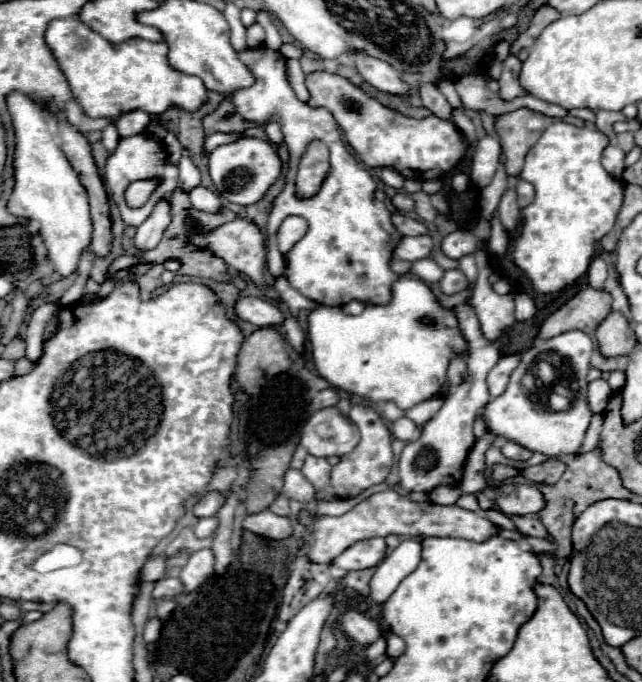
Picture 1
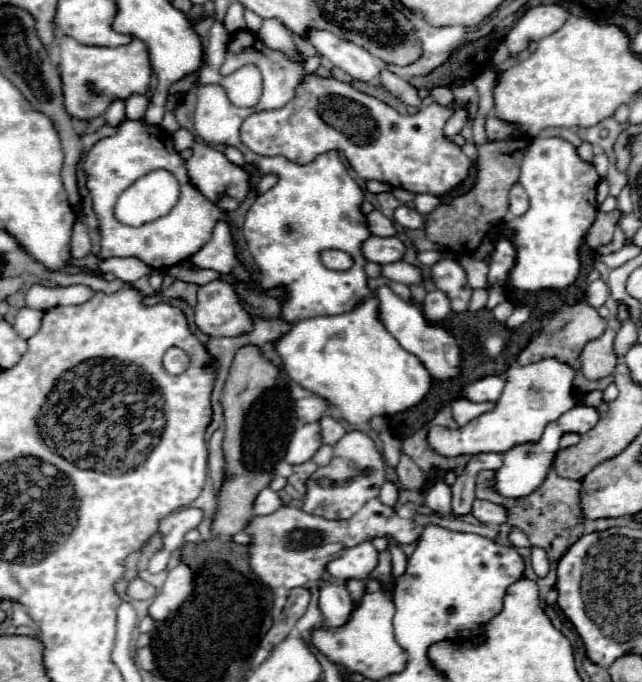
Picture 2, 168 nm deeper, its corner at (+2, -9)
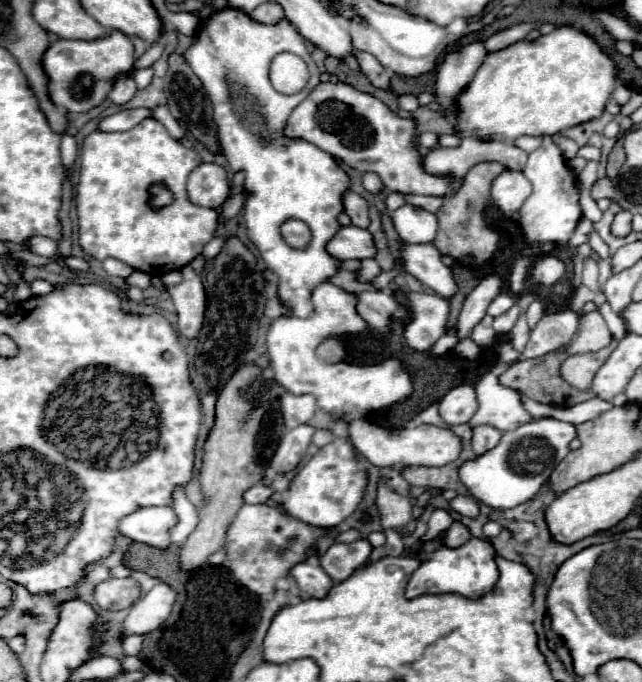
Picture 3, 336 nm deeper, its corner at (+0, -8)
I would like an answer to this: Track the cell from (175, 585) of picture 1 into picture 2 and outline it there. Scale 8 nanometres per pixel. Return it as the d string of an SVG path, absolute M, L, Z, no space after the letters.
M132 578L126 586L126 594L130 600L148 600L154 596L154 588L152 588L152 584L144 582L142 578Z

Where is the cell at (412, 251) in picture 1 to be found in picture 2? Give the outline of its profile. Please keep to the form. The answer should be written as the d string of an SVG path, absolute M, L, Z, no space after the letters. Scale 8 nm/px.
M368 236L362 242L362 256L368 262L376 264L390 264L398 262L404 256L404 244L398 238L380 238L380 236Z

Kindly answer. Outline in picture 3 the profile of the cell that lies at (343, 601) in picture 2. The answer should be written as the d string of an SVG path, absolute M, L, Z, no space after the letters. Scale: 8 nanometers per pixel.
M298 563L290 575L296 579L302 597L326 597L326 589L336 585L318 563Z

